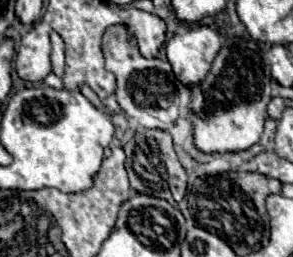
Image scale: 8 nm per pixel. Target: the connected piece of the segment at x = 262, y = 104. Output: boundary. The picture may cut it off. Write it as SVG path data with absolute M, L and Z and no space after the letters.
M227 38L211 64L207 78L193 88L193 144L205 154L241 152L259 142L271 100L271 70L257 42Z

